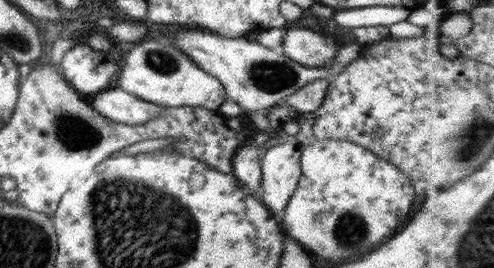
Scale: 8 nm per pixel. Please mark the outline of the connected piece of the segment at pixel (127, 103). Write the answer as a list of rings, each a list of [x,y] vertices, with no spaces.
[[[119,88],[101,92],[93,98],[91,103],[94,110],[109,118],[111,122],[121,122],[127,125],[139,125],[164,112],[163,106],[145,102],[133,94]]]

